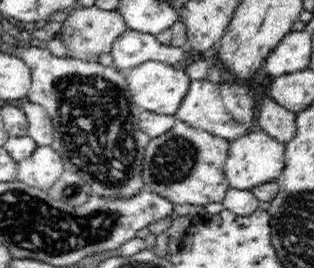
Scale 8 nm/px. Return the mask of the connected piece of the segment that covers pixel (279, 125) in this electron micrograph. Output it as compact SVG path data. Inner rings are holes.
M269 98L262 99L257 109L258 129L264 130L276 141L287 144L296 135L297 114Z

